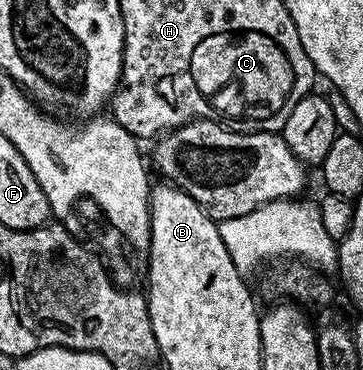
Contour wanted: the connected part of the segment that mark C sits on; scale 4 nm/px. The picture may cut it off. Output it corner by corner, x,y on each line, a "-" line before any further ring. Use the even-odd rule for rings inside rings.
236,28
220,32
224,36
202,38
202,44
194,54
192,78
198,80
198,90
206,90
208,96
244,92
244,118
236,120
240,120
242,130
247,134
254,134
264,130
266,110
272,110
274,116
284,112
300,72
296,72
288,50
280,42
280,36
246,34
244,30
236,32

